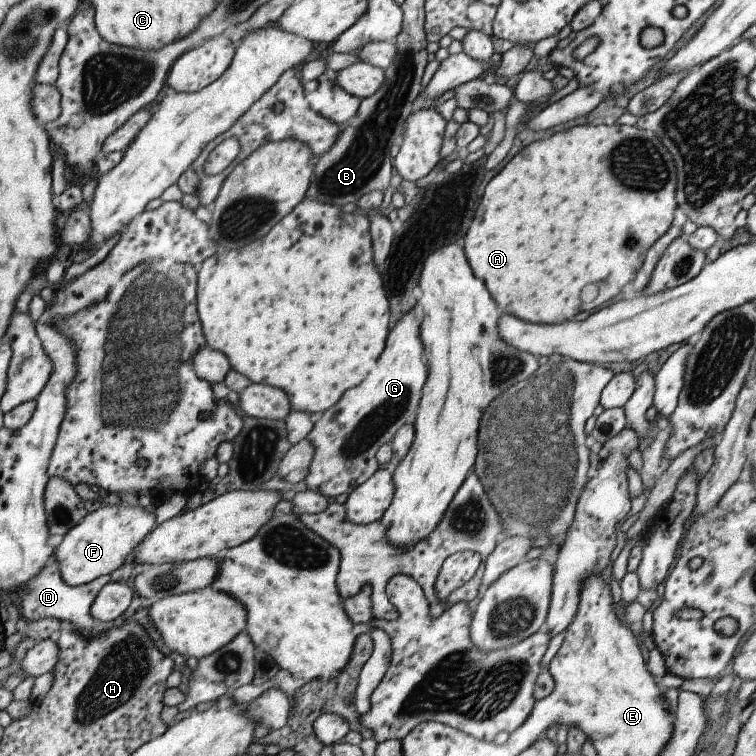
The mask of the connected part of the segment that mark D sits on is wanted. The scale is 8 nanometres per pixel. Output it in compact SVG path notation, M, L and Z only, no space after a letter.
M50 560L45 568L33 576L29 582L25 582L16 592L21 597L21 614L23 619L29 621L39 620L40 618L55 618L55 620L61 623L71 624L72 628L75 628L77 634L81 634L83 638L95 638L99 636L101 632L113 628L113 626L119 626L126 619L119 615L117 618L108 622L99 622L91 616L89 608L97 596L97 592L101 590L101 587L109 582L110 576L105 575L103 577L92 580L90 583L83 586L67 586L61 576L59 576L59 568L57 568L57 562Z

